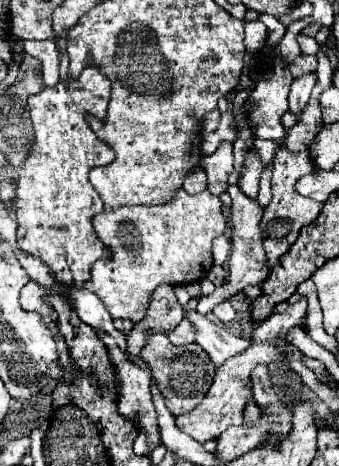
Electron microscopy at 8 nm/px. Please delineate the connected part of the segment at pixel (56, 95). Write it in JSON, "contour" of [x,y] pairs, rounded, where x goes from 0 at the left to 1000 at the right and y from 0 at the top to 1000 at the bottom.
{"contour":[[[254,144],[230,170],[177,174],[83,208],[100,307],[53,367],[53,521],[77,543],[147,569],[189,620],[248,616],[265,599],[271,564],[324,547],[271,487],[271,461],[295,457],[307,440],[265,397],[260,371],[271,354],[319,354],[336,341],[336,324],[289,298],[254,260],[254,247],[289,242],[289,225],[319,225],[324,191],[330,174],[289,144]]]}

